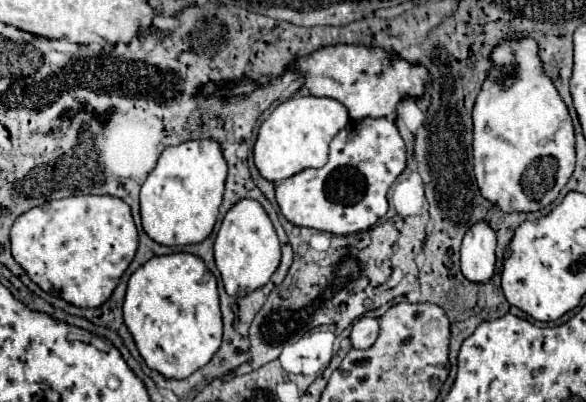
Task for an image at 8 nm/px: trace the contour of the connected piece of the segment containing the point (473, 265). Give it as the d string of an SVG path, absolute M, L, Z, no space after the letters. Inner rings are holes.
M486 223L468 229L462 239L462 273L472 283L488 283L496 265L496 235Z

